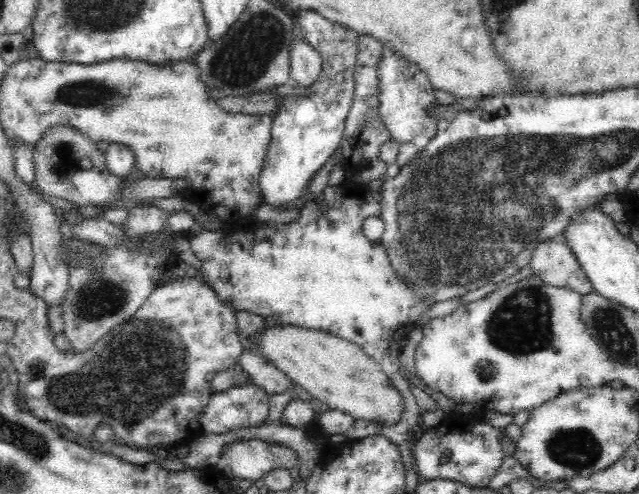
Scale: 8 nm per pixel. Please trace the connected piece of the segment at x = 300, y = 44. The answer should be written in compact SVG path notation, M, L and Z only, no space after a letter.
M294 37L290 44L290 82L310 87L320 75L322 60L319 52L305 39Z

